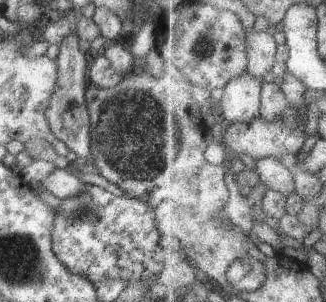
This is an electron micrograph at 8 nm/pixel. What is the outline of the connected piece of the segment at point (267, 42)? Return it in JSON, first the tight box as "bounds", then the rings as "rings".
{"bounds":[248,28,279,78],"rings":[[[250,28],[248,31],[249,39],[249,56],[250,65],[249,71],[255,76],[263,78],[266,73],[270,73],[279,61],[277,55],[279,54],[278,41],[274,34],[268,30],[258,31]]]}

